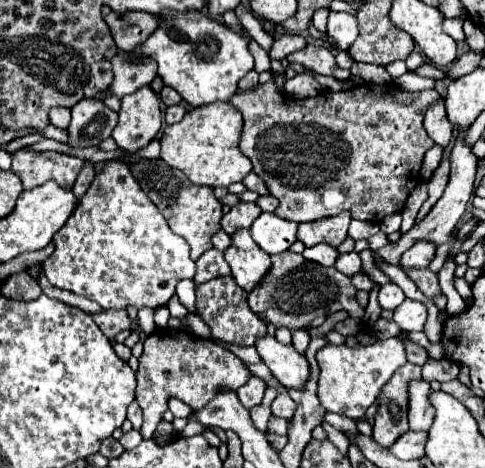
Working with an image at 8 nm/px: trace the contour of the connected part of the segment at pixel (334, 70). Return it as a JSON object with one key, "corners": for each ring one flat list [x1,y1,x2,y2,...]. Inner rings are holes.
{"corners":[[308,45,302,51,296,51,296,53,288,55,288,61,290,63,302,63,312,73,330,75,330,77,336,77,340,81,344,81,344,79,350,77,350,71,348,69,340,69,336,65,336,59,334,59,332,51,330,49,324,49,324,47]]}

